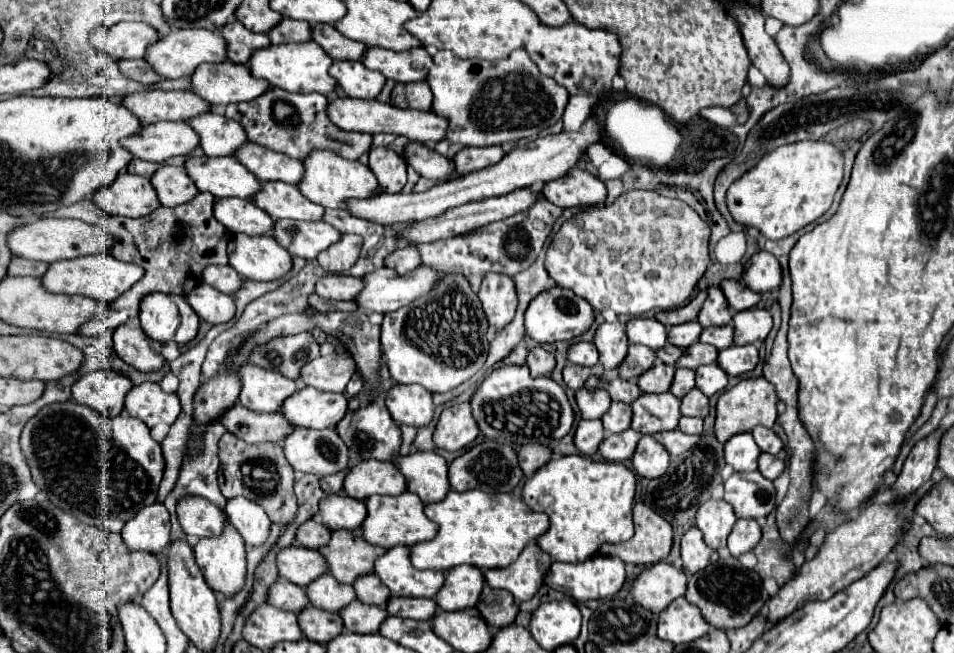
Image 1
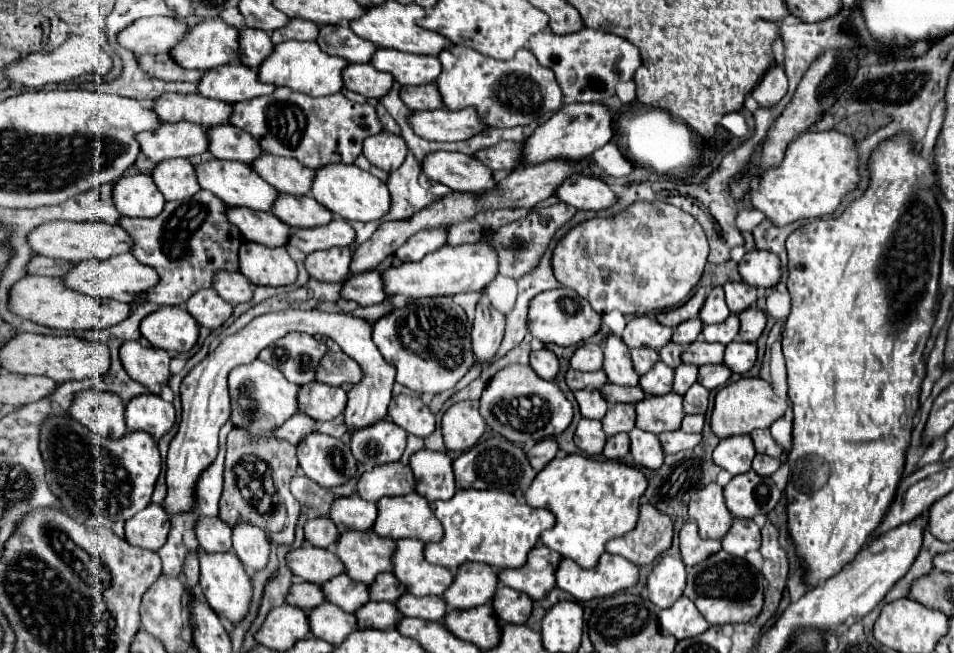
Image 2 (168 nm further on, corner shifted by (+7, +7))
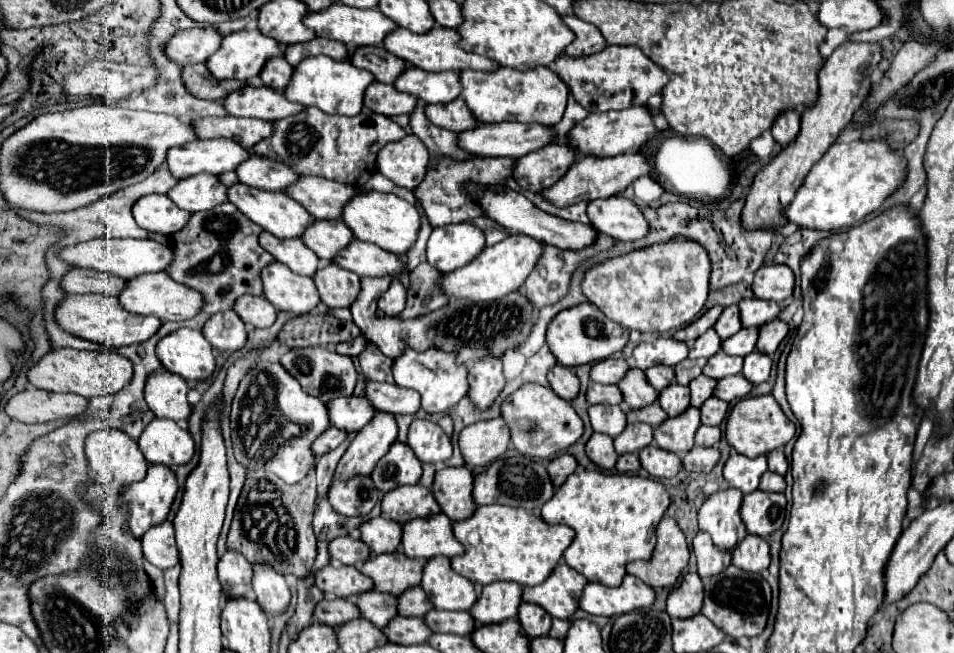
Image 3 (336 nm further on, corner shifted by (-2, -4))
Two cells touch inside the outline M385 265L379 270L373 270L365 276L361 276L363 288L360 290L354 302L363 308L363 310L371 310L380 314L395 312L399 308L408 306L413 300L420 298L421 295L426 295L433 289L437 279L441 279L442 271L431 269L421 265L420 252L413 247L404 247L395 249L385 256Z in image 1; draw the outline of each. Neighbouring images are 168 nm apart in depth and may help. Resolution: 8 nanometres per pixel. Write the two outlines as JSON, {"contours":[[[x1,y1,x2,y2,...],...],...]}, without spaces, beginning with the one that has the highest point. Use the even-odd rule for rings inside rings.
{"contours":[[[413,247,395,249,394,252,390,252,388,256,385,256,384,261,384,268,392,269,401,274,412,272,421,265,420,252]],[[420,265,412,272,406,272,405,274,384,267,379,270,373,270,373,272,360,277,363,288,355,297,354,302,359,306,359,309,363,308,363,310,371,310,380,314,395,312,399,308,408,306,413,300,420,298,421,295,428,294,433,289,436,280,441,279,441,275,443,273,438,269]]]}

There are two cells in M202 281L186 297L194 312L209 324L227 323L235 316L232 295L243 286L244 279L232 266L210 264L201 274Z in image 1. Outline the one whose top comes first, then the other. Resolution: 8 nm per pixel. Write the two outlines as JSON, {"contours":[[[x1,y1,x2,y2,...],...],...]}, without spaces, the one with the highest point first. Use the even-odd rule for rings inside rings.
{"contours":[[[210,264,201,274,202,282,226,295,234,295,243,286,244,279,232,266]],[[201,281,186,297,194,312,209,324,227,323,235,316,236,308,232,295,226,295]]]}

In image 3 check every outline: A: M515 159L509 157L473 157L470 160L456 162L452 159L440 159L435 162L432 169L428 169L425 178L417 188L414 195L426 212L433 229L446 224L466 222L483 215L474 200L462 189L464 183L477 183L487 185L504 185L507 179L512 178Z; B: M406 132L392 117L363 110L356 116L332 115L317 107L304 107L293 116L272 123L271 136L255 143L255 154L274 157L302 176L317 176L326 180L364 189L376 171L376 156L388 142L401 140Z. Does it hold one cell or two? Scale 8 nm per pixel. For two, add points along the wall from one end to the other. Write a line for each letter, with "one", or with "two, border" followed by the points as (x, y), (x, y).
A: one
B: one

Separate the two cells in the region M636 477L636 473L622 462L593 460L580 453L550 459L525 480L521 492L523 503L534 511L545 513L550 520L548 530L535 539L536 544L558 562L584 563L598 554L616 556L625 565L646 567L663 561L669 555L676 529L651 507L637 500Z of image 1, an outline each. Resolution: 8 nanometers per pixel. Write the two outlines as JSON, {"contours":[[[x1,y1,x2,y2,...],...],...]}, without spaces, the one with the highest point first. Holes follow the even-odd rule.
{"contours":[[[580,453,550,459,525,480,521,492,523,503,545,513,550,520,548,530,535,539,536,544,554,561,584,563,599,554,602,544,617,544,632,538,636,477,622,462,593,460]],[[635,500,632,508,634,536,626,542,602,544,600,555,616,556,625,565,649,566,669,555,676,529,651,507]]]}

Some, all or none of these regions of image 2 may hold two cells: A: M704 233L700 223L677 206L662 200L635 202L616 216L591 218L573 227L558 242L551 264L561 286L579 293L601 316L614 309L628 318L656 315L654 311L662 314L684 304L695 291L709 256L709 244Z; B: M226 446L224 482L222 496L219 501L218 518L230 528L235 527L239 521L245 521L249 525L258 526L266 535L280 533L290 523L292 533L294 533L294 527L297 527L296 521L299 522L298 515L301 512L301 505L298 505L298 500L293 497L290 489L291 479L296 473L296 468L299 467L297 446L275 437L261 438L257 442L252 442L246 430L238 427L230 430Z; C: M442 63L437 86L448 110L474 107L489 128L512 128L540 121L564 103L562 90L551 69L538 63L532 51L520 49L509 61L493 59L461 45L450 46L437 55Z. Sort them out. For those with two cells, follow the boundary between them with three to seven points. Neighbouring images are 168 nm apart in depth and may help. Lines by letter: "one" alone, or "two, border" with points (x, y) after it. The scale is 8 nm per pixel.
A: one
B: one
C: one

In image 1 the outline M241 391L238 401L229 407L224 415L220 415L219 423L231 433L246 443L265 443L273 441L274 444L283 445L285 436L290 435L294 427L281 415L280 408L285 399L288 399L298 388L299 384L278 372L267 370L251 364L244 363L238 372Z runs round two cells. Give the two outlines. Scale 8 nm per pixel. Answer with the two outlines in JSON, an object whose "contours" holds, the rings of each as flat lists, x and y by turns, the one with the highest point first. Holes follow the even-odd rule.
{"contours":[[[249,362,242,365,238,375,241,391,237,402,254,412,280,412,285,399,300,386,295,380]],[[238,402,233,407,229,407,224,415,220,415,219,423,226,428,227,433,231,433,246,443,265,443,273,441,274,444,283,445,285,436,290,435,294,427,281,415,280,412,254,412,245,409]]]}

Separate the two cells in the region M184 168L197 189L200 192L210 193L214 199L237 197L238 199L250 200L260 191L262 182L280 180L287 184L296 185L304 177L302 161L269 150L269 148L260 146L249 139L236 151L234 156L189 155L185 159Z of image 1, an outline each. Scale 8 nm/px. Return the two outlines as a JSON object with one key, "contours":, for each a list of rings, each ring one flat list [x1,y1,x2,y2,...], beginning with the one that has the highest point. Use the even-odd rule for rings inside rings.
{"contours":[[[249,139,236,151,234,157,261,183,280,180,287,184,296,185,304,177,302,161,269,150,269,148,260,146]],[[192,156,186,157,184,168,189,178,193,180,200,192,210,193,214,199,238,199,250,200,261,188,261,182,252,172,249,172,234,156]]]}

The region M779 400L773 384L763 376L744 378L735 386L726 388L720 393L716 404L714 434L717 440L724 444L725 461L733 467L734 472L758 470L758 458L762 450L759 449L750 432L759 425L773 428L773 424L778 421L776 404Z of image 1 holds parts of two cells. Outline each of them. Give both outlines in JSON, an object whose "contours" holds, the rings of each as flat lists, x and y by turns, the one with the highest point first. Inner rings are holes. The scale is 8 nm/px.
{"contours":[[[763,376,759,378,744,378,731,388,726,388,720,393,717,400,717,414,714,420,714,434,717,440,724,444,732,436,742,432,752,432,753,428,761,425,773,428,778,421,777,401,779,401,773,384]],[[742,432,724,442,724,456,734,472,754,472,758,470,759,446,750,432]]]}

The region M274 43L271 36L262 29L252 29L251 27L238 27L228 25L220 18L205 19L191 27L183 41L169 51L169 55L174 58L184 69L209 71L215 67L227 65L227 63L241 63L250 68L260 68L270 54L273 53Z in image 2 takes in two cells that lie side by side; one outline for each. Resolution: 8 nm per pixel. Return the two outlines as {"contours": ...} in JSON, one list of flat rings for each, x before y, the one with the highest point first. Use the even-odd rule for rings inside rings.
{"contours":[[[220,18,205,19,191,27,183,41,178,42,178,45,169,51,169,55,174,58,184,69,209,71,215,67,227,65,227,63,238,63,240,33,239,28,228,25]],[[243,27,239,30,240,47,238,63,250,68,260,68,270,54,273,53,274,43,271,36,262,29]]]}

